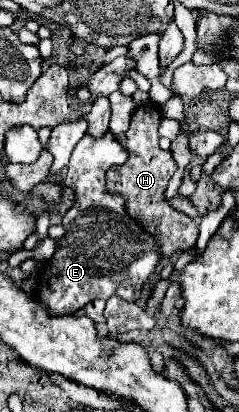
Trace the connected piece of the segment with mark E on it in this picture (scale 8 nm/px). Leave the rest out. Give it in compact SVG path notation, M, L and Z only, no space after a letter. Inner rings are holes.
M110 132L102 138L84 136L70 156L64 186L72 188L74 204L62 218L62 226L66 228L64 238L58 242L54 256L42 262L38 270L38 290L34 292L34 300L46 306L50 316L74 314L88 302L96 298L108 300L114 294L136 302L142 284L162 260L156 236L146 232L144 226L126 212L124 196L112 194L106 188L106 170L122 165L127 159L128 150L122 148Z

